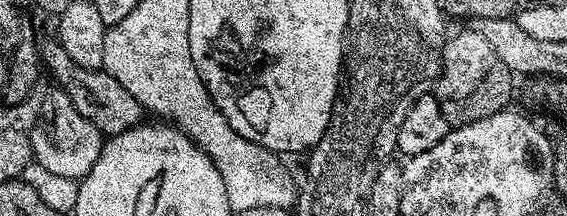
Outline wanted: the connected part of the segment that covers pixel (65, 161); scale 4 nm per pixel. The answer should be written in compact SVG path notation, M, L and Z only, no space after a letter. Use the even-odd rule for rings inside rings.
M51 89L43 97L43 110L37 124L38 130L43 130L43 136L33 143L34 162L45 165L52 173L70 179L82 179L93 169L97 157L101 153L105 136L86 119L77 113L73 101L69 101L66 90Z

